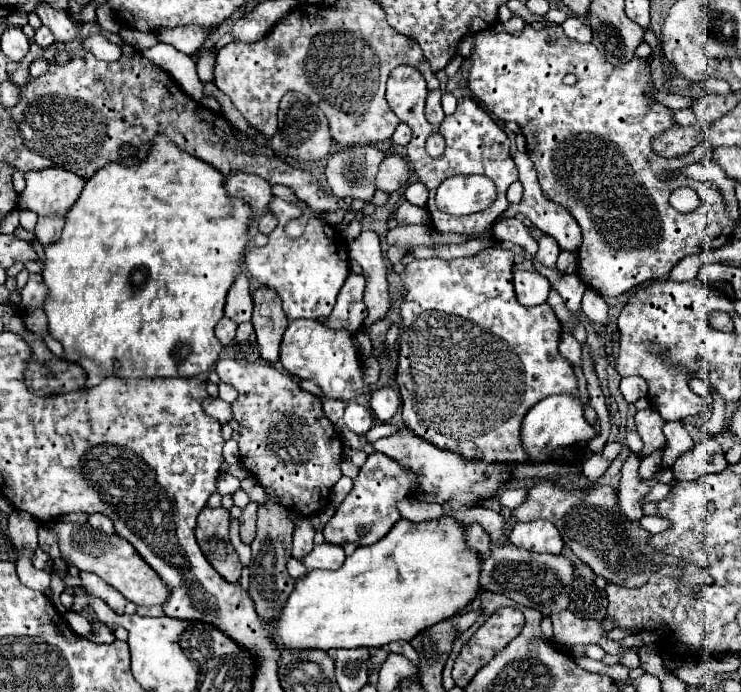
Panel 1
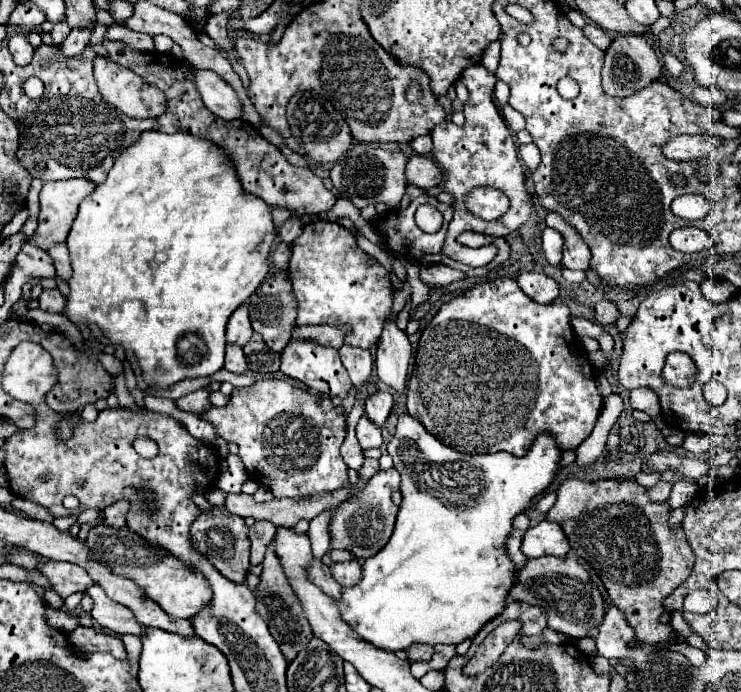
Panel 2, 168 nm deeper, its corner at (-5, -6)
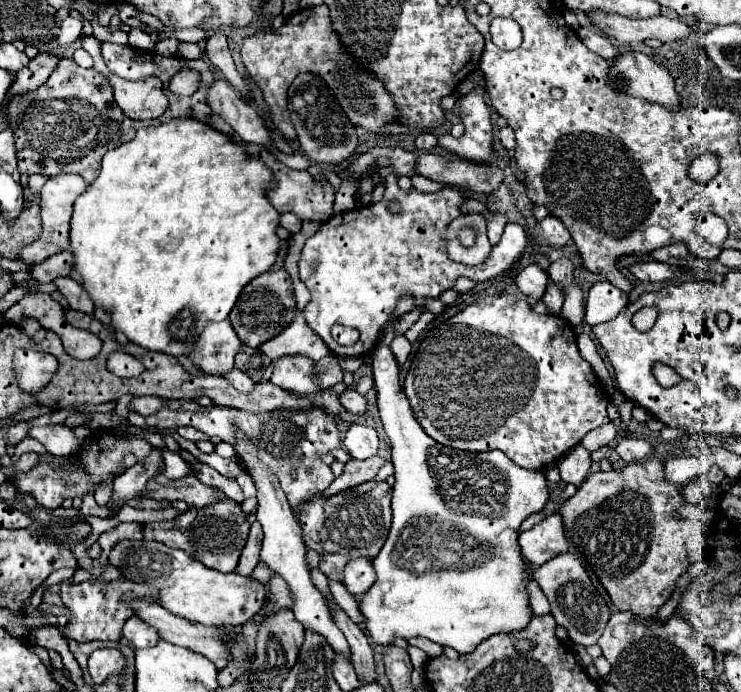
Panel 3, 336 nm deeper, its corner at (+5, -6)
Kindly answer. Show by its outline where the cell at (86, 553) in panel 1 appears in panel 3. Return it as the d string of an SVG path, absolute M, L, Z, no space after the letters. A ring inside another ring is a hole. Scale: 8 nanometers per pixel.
M124 540L114 546L108 560L120 568L128 580L156 586L160 590L162 608L206 626L242 626L256 616L266 602L266 586L252 576L240 576L236 572L222 574L206 568L184 550L174 550L160 542Z

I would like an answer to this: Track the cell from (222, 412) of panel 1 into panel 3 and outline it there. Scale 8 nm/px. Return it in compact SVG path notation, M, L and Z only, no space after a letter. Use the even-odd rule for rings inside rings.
M136 396L136 398L132 398L132 402L128 404L128 410L130 410L130 412L136 412L136 414L142 414L142 416L150 416L150 414L156 412L162 404L164 404L164 400L162 400L162 398L156 398L156 396Z

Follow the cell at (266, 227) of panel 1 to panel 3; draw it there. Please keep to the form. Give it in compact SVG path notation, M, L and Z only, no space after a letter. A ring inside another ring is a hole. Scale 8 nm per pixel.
M282 214L282 218L280 218L280 226L282 228L286 228L288 232L292 232L292 234L296 234L296 232L300 232L300 228L302 228L302 220L298 218L298 216L294 216L294 214Z

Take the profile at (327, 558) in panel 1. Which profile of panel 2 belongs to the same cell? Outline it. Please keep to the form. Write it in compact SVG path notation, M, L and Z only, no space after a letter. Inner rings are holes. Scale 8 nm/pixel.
M350 560L350 562L334 562L330 566L330 572L334 576L334 580L340 586L354 586L360 580L360 570L362 566L358 564L358 560Z

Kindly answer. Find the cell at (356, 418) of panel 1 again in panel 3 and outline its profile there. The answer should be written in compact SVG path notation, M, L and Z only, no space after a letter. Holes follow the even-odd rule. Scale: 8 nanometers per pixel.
M352 424L344 438L344 448L354 460L366 460L366 458L376 456L378 452L376 430L362 424Z

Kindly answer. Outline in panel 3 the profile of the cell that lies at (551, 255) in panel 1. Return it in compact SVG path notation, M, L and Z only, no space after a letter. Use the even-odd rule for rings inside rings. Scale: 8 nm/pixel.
M546 216L542 222L542 236L544 240L554 246L554 248L560 248L560 246L566 246L566 242L570 240L570 232L568 228L562 224L562 220L554 218L554 216Z

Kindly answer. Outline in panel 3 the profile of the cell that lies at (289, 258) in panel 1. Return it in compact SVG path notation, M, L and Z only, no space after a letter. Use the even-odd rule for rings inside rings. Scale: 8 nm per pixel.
M390 174L386 180L388 180L386 190L384 190L384 196L382 196L380 202L332 216L332 220L324 222L322 228L312 238L308 238L304 248L302 248L302 256L300 256L300 264L298 264L300 280L306 284L306 288L312 294L312 300L310 300L310 304L306 304L302 314L306 318L306 324L326 342L326 346L330 348L330 352L334 356L342 356L342 358L356 356L356 358L360 358L360 356L370 354L374 350L376 342L380 340L380 334L382 334L384 326L390 322L390 316L394 314L394 310L398 306L398 300L402 296L412 296L416 308L422 308L426 304L426 300L438 298L442 292L452 290L456 278L460 278L460 276L472 278L476 282L486 282L486 280L492 280L500 274L510 276L516 262L520 260L520 256L526 248L526 242L528 242L524 228L520 224L508 222L506 228L504 228L502 238L498 240L498 244L492 246L488 258L482 264L478 264L478 266L458 264L458 262L448 258L446 228L448 228L450 220L454 220L462 214L460 206L462 206L464 200L468 200L468 196L462 190L456 190L456 188L444 188L444 190L428 192L428 194L418 192L416 188L400 190L398 182L396 182L398 176L394 176L394 174ZM390 200L400 202L400 206L402 206L400 214L390 214L388 212ZM312 262L318 262L318 266L314 268ZM334 324L356 328L360 332L360 340L354 346L340 346L330 336L330 328Z

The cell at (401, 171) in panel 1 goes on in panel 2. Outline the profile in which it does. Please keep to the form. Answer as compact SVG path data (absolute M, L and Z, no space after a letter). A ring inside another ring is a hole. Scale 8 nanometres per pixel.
M412 156L406 164L406 184L430 190L442 184L442 172L430 156Z

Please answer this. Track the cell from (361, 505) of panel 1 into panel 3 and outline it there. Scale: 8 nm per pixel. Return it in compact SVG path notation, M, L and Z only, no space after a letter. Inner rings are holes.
M364 482L354 488L342 490L334 496L314 496L302 512L298 512L298 522L302 524L302 534L306 546L316 550L320 556L318 568L336 582L342 582L342 568L360 556L374 558L384 546L390 524L392 524L392 508L390 508L392 488L386 482Z

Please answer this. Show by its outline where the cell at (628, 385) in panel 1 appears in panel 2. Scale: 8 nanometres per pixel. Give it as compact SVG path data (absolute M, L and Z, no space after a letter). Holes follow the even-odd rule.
M634 388L630 392L630 404L632 404L634 410L642 410L642 412L646 412L652 418L656 418L660 414L658 396L650 388Z

